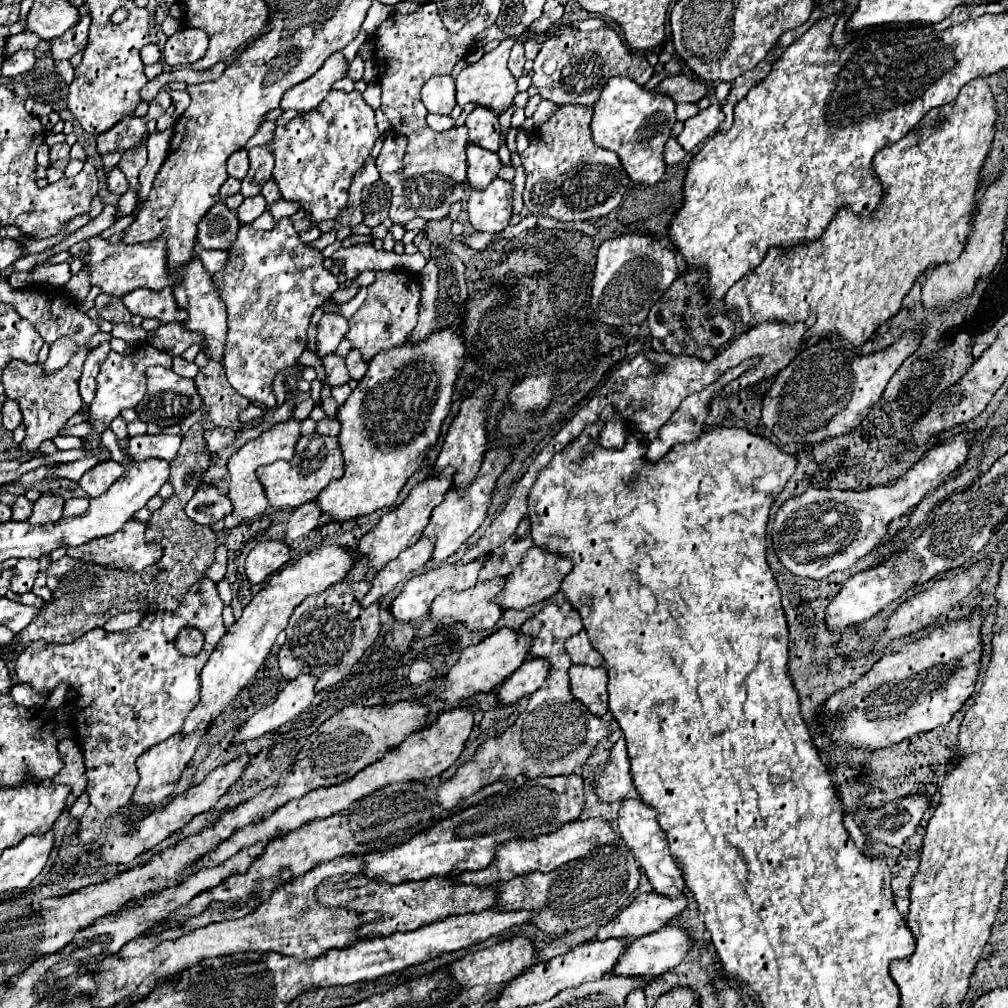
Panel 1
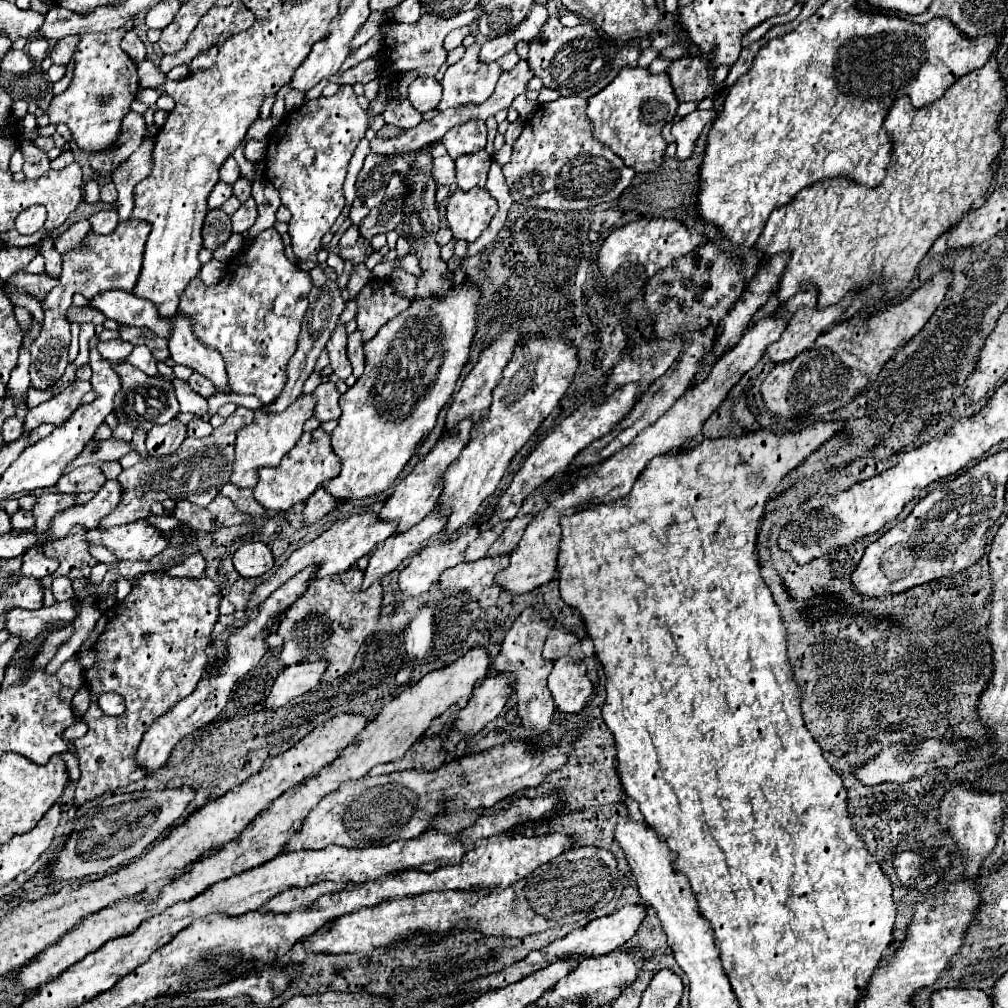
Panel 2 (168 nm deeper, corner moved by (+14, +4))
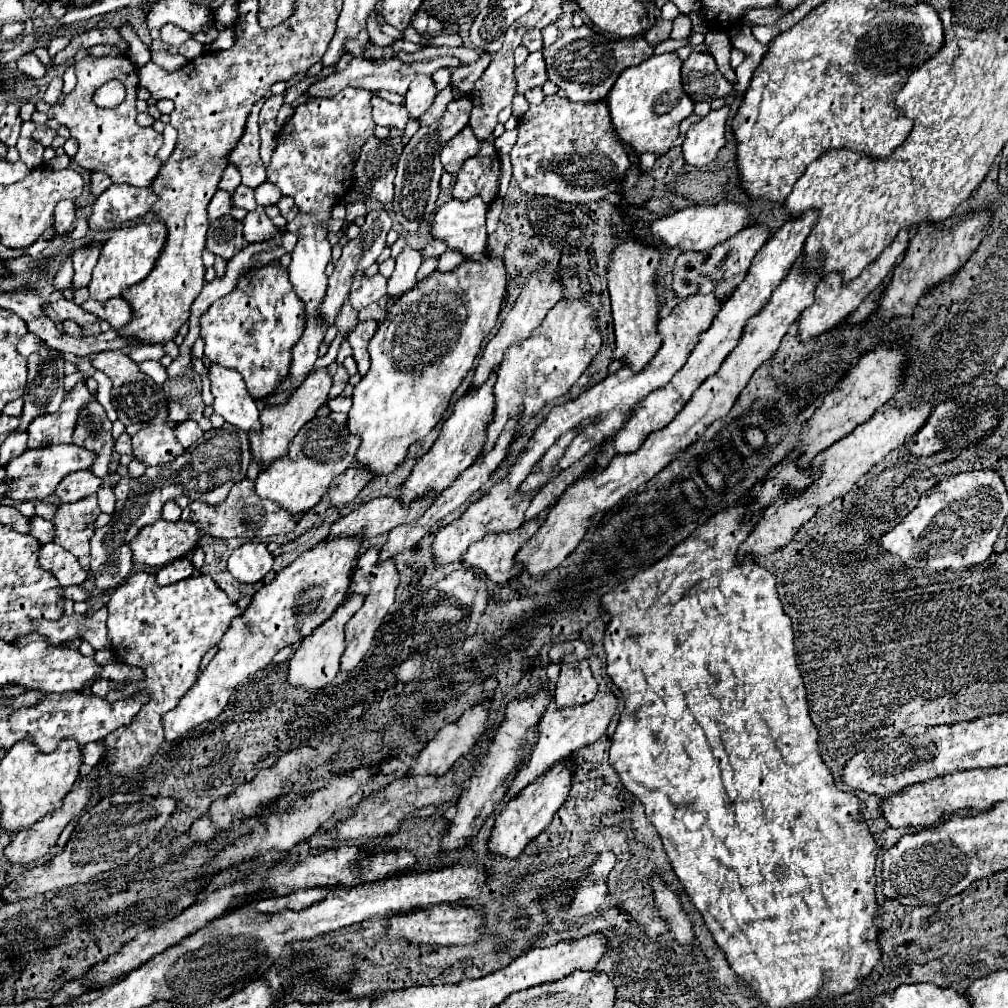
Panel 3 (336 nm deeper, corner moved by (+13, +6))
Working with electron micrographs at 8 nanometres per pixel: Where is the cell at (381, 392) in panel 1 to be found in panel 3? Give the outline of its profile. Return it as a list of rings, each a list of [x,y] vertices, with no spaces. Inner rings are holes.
[[[482,256],[480,260],[462,262],[450,272],[434,270],[430,276],[420,280],[414,290],[400,296],[394,310],[390,310],[390,314],[386,314],[378,324],[378,330],[368,344],[370,370],[354,386],[352,408],[348,412],[348,432],[360,438],[356,462],[366,466],[372,476],[394,472],[404,462],[408,448],[426,438],[440,422],[454,390],[472,368],[482,340],[496,324],[500,304],[504,300],[504,286],[506,270],[500,258]]]

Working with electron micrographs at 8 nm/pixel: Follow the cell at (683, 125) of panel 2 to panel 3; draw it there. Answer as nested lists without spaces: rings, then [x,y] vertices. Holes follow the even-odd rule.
[[[722,106],[720,110],[710,110],[700,122],[688,128],[682,144],[682,154],[688,164],[706,166],[716,158],[718,150],[726,144],[724,138],[726,116],[728,106]]]

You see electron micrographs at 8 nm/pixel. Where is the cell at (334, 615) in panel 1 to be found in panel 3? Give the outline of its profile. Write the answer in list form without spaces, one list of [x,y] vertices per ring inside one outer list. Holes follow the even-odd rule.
[[[370,548],[364,556],[358,558],[358,564],[356,564],[354,572],[350,574],[350,590],[348,590],[346,596],[350,596],[352,592],[354,594],[362,594],[364,596],[364,604],[346,624],[346,652],[344,652],[342,660],[340,660],[340,670],[342,672],[350,672],[362,660],[366,650],[370,648],[374,632],[378,630],[378,626],[382,624],[388,608],[394,602],[396,586],[398,586],[398,570],[396,570],[394,562],[378,564],[378,550],[376,548]]]

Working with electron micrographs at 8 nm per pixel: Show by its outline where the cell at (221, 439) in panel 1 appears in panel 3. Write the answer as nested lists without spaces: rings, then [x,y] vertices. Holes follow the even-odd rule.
[[[186,420],[186,422],[182,422],[180,426],[178,426],[178,440],[182,442],[182,446],[184,448],[188,448],[194,440],[198,440],[202,436],[202,430],[200,430],[200,426],[198,426],[198,422],[194,422],[194,420]]]

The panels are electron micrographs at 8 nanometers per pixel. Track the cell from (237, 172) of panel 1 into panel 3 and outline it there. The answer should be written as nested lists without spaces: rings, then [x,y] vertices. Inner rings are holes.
[[[230,164],[230,166],[226,168],[226,172],[222,174],[220,188],[232,194],[238,186],[240,186],[240,172],[238,172],[238,168],[236,168],[236,166],[232,166],[232,164]]]

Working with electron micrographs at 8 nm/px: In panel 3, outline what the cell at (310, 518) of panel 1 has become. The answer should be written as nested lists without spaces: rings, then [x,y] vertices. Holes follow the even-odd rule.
[[[350,466],[342,476],[334,478],[326,496],[330,498],[330,506],[344,506],[352,502],[358,492],[370,482],[370,474],[362,470],[362,466]]]

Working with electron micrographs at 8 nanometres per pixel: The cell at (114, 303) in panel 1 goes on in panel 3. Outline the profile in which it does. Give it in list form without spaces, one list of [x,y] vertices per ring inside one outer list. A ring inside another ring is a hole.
[[[54,290],[50,296],[48,296],[48,304],[54,308],[56,316],[64,322],[64,320],[74,320],[76,324],[80,326],[86,326],[86,324],[94,324],[98,322],[98,318],[94,318],[94,314],[88,314],[84,312],[80,306],[76,306],[72,300],[66,300],[62,296],[62,292]]]

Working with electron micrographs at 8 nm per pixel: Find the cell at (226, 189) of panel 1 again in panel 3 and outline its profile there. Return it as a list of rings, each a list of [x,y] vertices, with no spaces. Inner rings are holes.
[[[218,190],[208,206],[208,218],[210,220],[216,220],[220,216],[224,216],[228,210],[230,210],[230,194],[226,190]]]

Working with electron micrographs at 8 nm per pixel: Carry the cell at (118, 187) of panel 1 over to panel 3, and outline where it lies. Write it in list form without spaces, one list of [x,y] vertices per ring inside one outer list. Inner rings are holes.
[[[112,184],[108,190],[104,190],[98,196],[92,208],[92,216],[88,218],[88,226],[100,230],[118,228],[126,220],[144,216],[152,204],[154,204],[154,194],[150,194],[150,188]]]

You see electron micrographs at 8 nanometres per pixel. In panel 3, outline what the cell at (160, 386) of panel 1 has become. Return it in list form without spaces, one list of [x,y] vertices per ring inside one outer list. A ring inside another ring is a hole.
[[[118,350],[114,352],[100,352],[94,356],[92,366],[96,370],[102,370],[114,384],[112,388],[112,406],[118,412],[118,420],[126,426],[126,432],[134,436],[138,430],[152,426],[152,424],[162,424],[168,418],[168,400],[164,394],[164,388],[156,384],[150,376],[142,374],[138,364],[132,362],[128,356],[120,354]]]

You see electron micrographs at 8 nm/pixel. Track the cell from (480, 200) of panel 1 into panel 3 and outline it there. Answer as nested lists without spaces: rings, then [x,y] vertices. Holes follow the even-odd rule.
[[[472,196],[462,202],[458,198],[448,200],[434,218],[432,234],[448,244],[448,248],[458,248],[464,256],[484,254],[486,250],[486,214],[488,208],[480,196]]]

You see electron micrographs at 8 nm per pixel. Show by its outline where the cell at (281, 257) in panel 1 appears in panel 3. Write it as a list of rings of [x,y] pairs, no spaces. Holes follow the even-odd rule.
[[[280,260],[242,276],[228,296],[218,298],[200,316],[204,356],[216,364],[238,370],[248,392],[256,400],[274,394],[290,374],[292,348],[302,338],[304,328],[306,304],[294,292],[292,282],[288,280],[288,270],[280,264]]]

